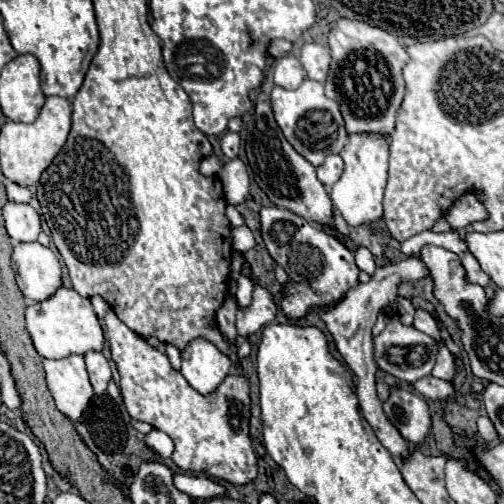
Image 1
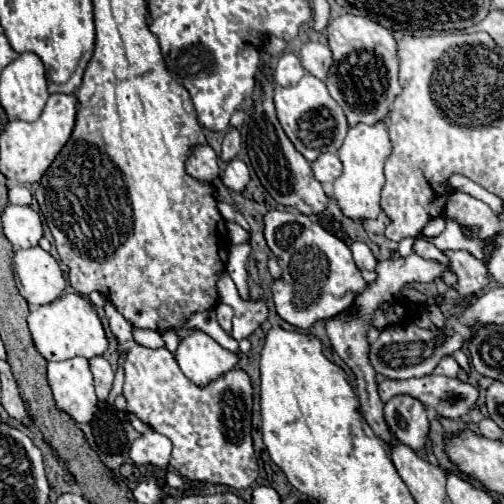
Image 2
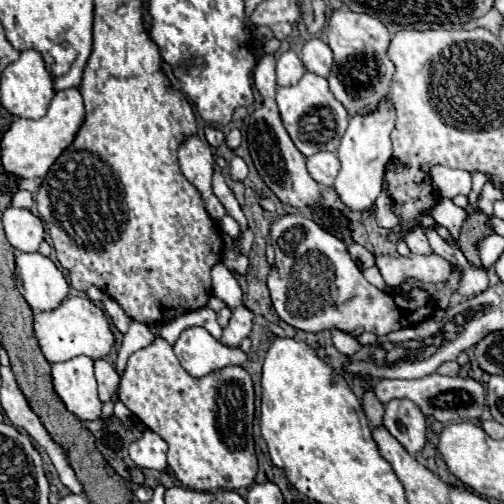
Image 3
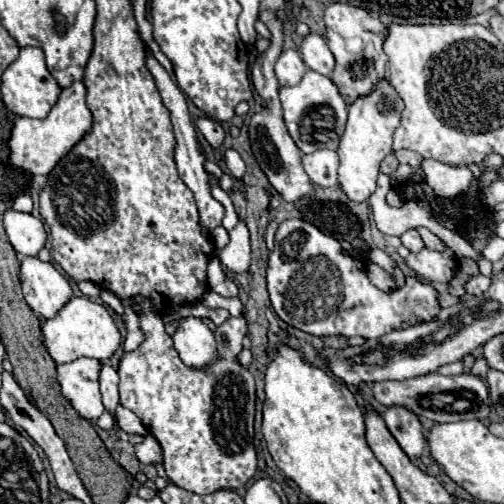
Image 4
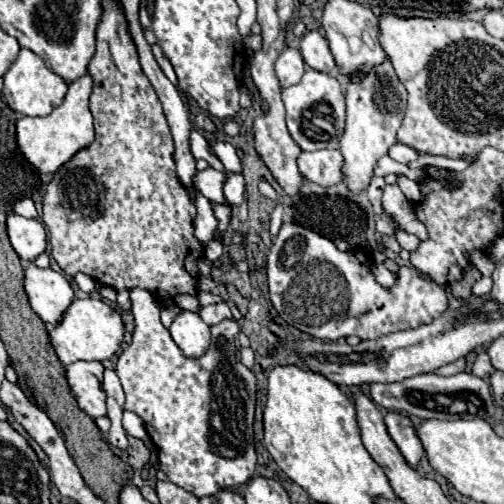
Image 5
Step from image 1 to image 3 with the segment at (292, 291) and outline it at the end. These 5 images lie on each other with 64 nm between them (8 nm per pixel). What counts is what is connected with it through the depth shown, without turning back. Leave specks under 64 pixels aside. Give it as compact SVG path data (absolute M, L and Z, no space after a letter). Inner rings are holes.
M302 214L276 218L270 228L270 238L276 250L268 274L270 298L276 314L298 330L314 334L322 330L342 330L352 336L372 332L376 336L386 336L398 330L402 322L400 316L404 316L408 324L414 324L434 314L428 290L412 286L406 294L380 292L362 276L362 270L352 260L342 240L324 232L314 220Z

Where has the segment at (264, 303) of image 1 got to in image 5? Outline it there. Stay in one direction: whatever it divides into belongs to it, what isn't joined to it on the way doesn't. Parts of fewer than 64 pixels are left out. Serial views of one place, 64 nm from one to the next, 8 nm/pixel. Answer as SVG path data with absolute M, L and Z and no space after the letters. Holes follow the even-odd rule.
M144 288L130 290L132 312L136 318L136 332L130 346L118 356L116 374L120 376L122 388L126 392L126 410L136 412L152 438L160 468L170 482L188 490L196 498L212 496L222 488L232 488L248 482L254 474L256 452L254 452L254 400L256 400L256 376L240 364L240 344L238 344L238 324L234 320L222 320L210 326L212 342L202 358L188 358L172 340L168 328L160 322L160 310L156 298Z

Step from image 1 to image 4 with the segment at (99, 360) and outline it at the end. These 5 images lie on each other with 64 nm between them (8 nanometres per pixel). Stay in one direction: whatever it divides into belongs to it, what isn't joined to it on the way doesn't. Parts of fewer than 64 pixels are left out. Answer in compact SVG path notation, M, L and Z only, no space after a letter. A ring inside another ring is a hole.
M102 364L102 370L100 370L100 392L102 392L102 402L106 410L116 418L116 406L120 404L118 372L108 364Z

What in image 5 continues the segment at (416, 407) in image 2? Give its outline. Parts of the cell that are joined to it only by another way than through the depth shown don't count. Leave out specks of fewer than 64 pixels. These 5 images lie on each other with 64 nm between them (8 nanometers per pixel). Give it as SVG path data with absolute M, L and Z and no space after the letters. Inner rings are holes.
M388 412L386 414L386 428L388 428L388 434L390 438L396 442L398 450L402 452L404 460L416 468L424 456L424 448L414 432L414 426L410 422L410 418L398 414L398 412Z

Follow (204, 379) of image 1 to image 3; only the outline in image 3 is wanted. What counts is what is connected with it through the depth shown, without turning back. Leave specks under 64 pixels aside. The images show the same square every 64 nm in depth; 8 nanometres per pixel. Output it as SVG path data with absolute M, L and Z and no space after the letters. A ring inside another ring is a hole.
M192 326L186 328L176 344L174 352L192 376L206 376L212 370L224 368L228 364L244 364L248 360L246 352L240 348L226 348L222 346L206 328Z

